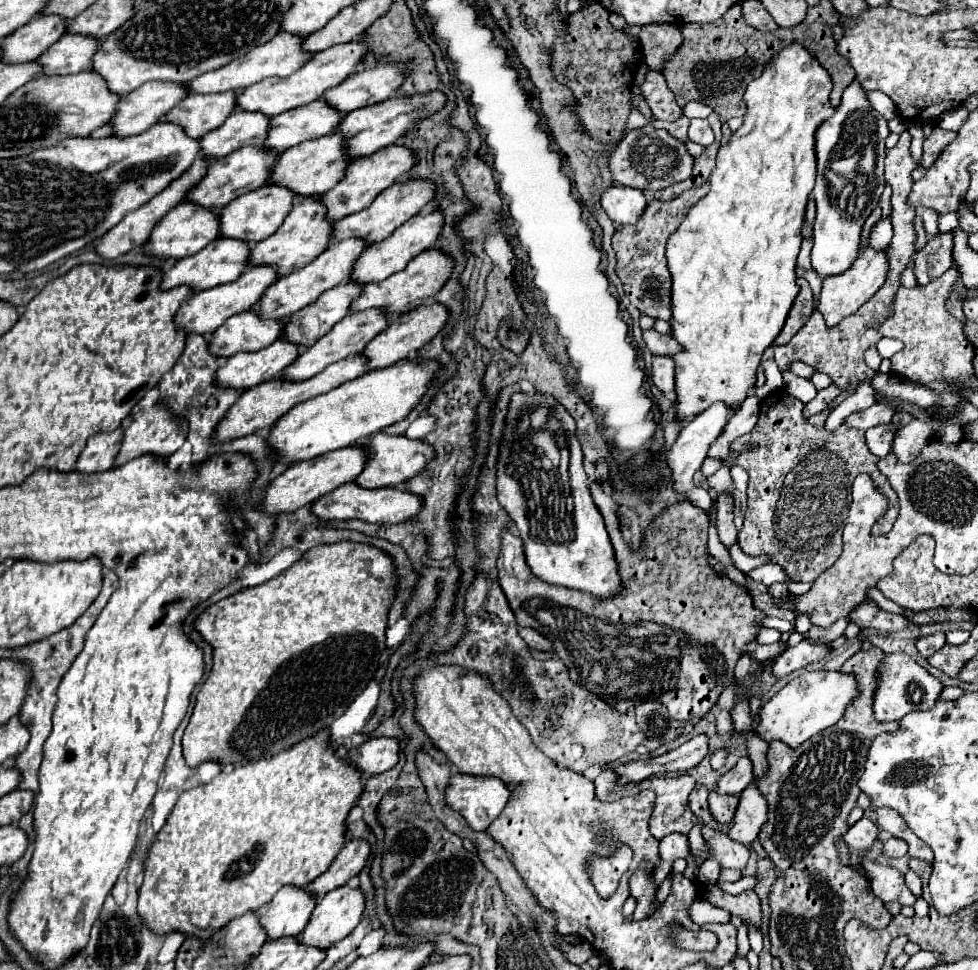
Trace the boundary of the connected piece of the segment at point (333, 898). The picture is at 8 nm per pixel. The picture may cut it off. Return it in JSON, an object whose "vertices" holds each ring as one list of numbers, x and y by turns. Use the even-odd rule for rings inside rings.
{"vertices":[[340,886,338,890,330,890,330,894,324,894,322,898,318,898,318,904,316,904,312,916,310,916,310,922,302,930,298,940,302,944,308,944,308,946,330,948,338,940,346,938,360,924,364,908,366,908,366,898,364,898,364,892,360,890,360,886,356,886,356,888]]}

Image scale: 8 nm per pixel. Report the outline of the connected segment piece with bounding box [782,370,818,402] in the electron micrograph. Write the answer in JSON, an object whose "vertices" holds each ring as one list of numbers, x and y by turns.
{"vertices":[[788,370,788,372,782,372,782,378,784,378,784,390,786,390,786,394,796,396,796,398,802,400,802,402,812,400,812,398,816,396,816,392,818,392,818,390,814,388,814,384,810,384,810,380,800,378,800,376,792,374,790,370]]}

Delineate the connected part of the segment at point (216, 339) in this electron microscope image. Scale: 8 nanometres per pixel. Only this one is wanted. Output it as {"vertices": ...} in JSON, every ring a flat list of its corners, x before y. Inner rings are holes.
{"vertices":[[256,310,230,316,210,338,210,352,216,356,234,356,270,346,284,334,284,320,262,318]]}

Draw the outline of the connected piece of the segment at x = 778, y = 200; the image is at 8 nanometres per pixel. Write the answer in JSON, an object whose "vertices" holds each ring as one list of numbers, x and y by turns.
{"vertices":[[792,42,790,46,786,46,784,50,780,50,780,54,776,54,768,64,766,70,762,70,760,78,752,80,744,92,744,104,746,104,746,114,744,114,744,124,732,134,730,142,726,146,722,146,718,150,718,158,716,158,716,168,710,174,710,192,688,212,688,216,684,218,684,222,680,224,680,228,668,238,668,248,666,248,666,258,668,258,668,268,672,274,672,336,684,346,684,352,672,356,676,362,676,394,678,394,678,418,686,420,688,416,696,416,702,410,706,410,710,404,714,402,726,402,730,408,738,408,744,398,748,396,748,390,754,386,756,382,756,368,762,360,764,350,774,342,774,338,780,334,786,316,792,308,792,302,798,294,798,284,796,284,796,256,802,244,802,222,804,222,804,214,806,214,806,204,810,198,810,192,814,188,816,182,816,154,814,154,814,134,818,130,818,126,822,124,822,120,830,118,838,108,830,106,830,90,832,90,832,82,830,82,830,74,824,66,820,66,818,58,814,58,814,54,810,54,810,50,806,50,806,46,798,46,798,42]]}

